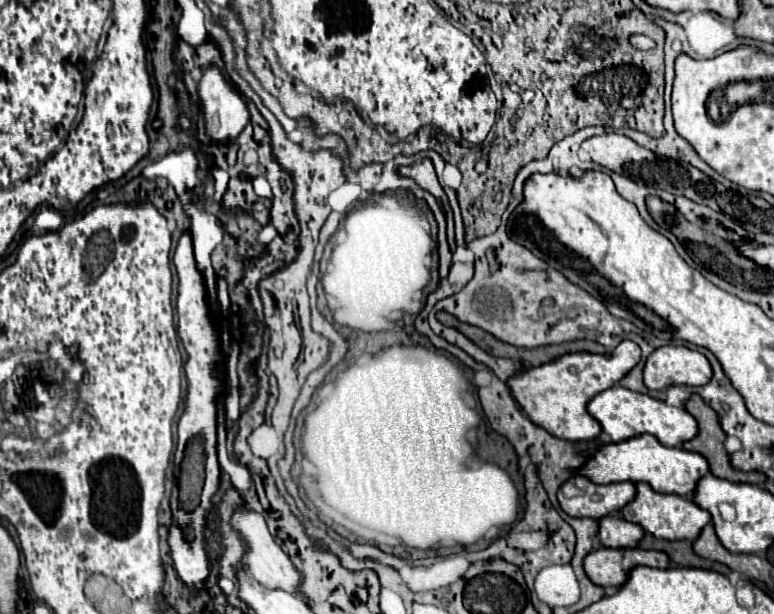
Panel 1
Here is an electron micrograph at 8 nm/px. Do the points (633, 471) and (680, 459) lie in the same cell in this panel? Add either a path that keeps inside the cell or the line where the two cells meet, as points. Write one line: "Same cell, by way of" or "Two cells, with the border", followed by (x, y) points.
Same cell, by way of (665, 455)

